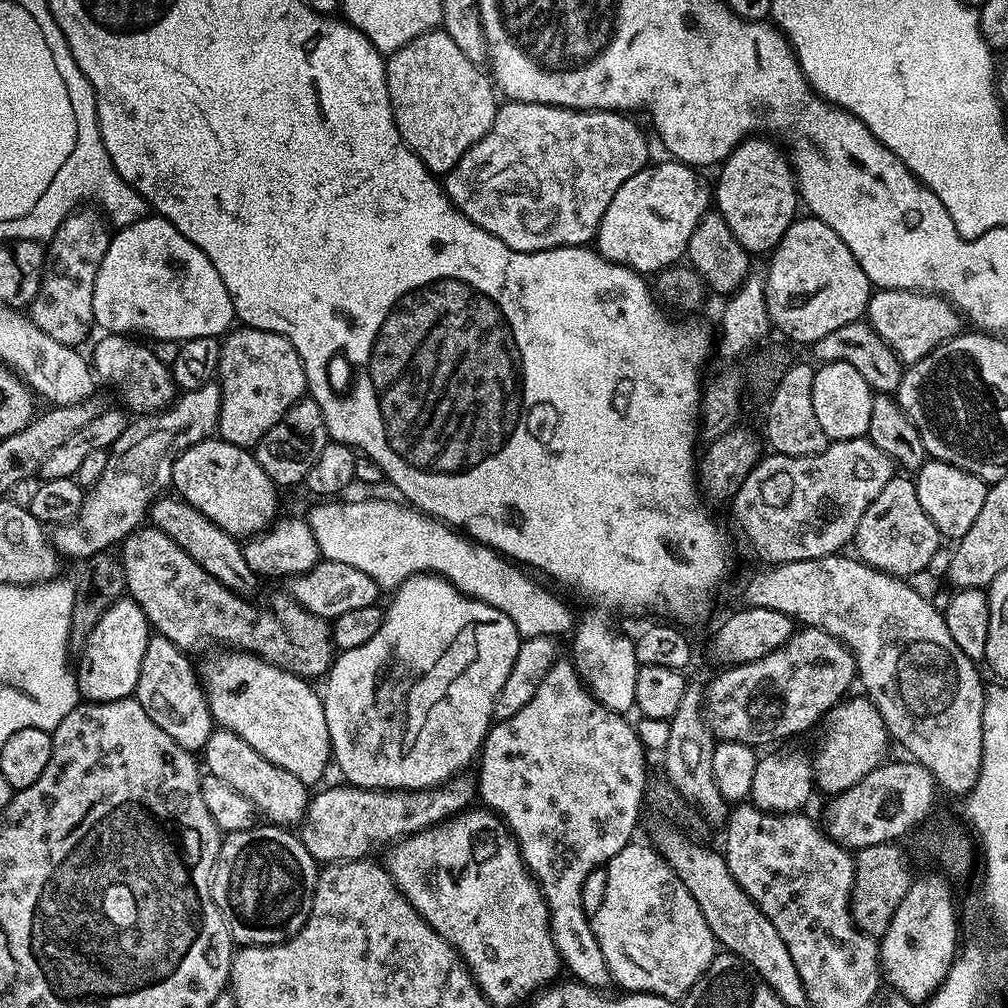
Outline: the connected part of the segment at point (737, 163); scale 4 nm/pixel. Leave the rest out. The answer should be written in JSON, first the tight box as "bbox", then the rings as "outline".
{"bbox":[714,138,798,253],"outline":[[[748,138],[726,157],[719,165],[718,171],[720,171],[720,177],[716,180],[716,188],[714,184],[715,211],[720,212],[722,218],[726,218],[726,226],[730,226],[734,238],[738,238],[738,242],[748,253],[771,253],[772,249],[778,246],[782,234],[786,234],[786,230],[798,216],[796,177],[785,153],[771,139]]]}

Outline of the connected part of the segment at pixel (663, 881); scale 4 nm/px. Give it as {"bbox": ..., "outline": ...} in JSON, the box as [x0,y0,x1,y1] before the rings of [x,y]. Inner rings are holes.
{"bbox":[590,842,718,1001],"outline":[[[633,842],[627,844],[625,848],[622,850],[618,850],[618,854],[614,854],[614,858],[609,860],[607,865],[608,869],[608,877],[606,878],[606,898],[602,898],[602,906],[598,906],[598,910],[594,913],[591,913],[590,919],[592,921],[592,933],[594,934],[594,938],[598,938],[598,946],[602,950],[602,958],[606,958],[606,966],[612,971],[612,979],[618,985],[621,984],[621,989],[627,990],[628,992],[653,992],[655,996],[665,996],[667,1000],[679,1001],[682,997],[685,996],[687,992],[694,986],[694,982],[698,982],[698,978],[700,975],[708,969],[710,966],[710,962],[717,956],[718,954],[718,945],[716,942],[716,936],[710,930],[710,926],[706,922],[706,918],[702,914],[702,910],[698,910],[698,902],[694,902],[694,898],[690,894],[690,890],[686,890],[686,886],[682,886],[682,882],[672,873],[671,870],[663,870],[664,872],[660,872],[660,868],[662,869],[662,857],[659,852],[655,850],[649,850],[649,852],[644,852],[644,848],[639,842]]]}

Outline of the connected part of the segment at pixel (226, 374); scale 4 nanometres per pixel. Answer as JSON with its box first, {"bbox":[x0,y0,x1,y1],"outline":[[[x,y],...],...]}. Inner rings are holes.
{"bbox":[219,326,308,449],"outline":[[[247,326],[237,327],[223,337],[220,345],[219,439],[251,449],[270,426],[274,426],[306,392],[308,379],[298,350],[286,336]]]}

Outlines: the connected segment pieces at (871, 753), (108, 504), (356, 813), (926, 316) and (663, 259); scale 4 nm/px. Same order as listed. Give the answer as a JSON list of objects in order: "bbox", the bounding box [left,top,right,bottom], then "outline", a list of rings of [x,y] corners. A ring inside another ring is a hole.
[{"bbox":[810,695,890,794],"outline":[[[849,695],[835,704],[822,717],[822,727],[819,729],[820,741],[816,744],[816,753],[810,756],[812,778],[817,789],[827,794],[844,792],[854,782],[862,782],[870,770],[885,763],[890,745],[888,730],[883,724],[882,714],[875,708],[868,696]]]},{"bbox":[50,418,178,558],"outline":[[[140,418],[136,425],[125,427],[124,433],[117,438],[108,452],[106,470],[102,470],[102,478],[92,485],[85,495],[84,505],[76,519],[61,524],[51,533],[50,540],[57,553],[64,556],[81,556],[87,558],[99,552],[109,551],[119,545],[130,533],[145,523],[154,503],[153,497],[139,496],[132,492],[132,476],[144,484],[172,483],[172,461],[178,452],[175,447],[160,448],[160,431],[162,425],[156,418]]]},{"bbox":[298,774,478,865],"outline":[[[457,774],[435,788],[369,790],[343,786],[328,788],[317,796],[315,793],[298,828],[300,841],[317,862],[325,865],[365,859],[375,844],[399,841],[465,811],[478,796],[477,777],[468,775]]]},{"bbox":[866,288,962,366],"outline":[[[897,288],[873,291],[872,297],[868,300],[866,320],[896,352],[898,359],[908,366],[918,363],[938,345],[953,340],[962,332],[961,313],[944,297],[926,292],[903,292]]]},{"bbox":[594,162,710,274],"outline":[[[679,162],[667,163],[657,168],[645,166],[622,186],[622,190],[618,190],[618,194],[614,194],[610,206],[606,206],[606,214],[602,214],[594,244],[600,255],[610,262],[624,264],[641,274],[655,274],[664,268],[673,267],[687,253],[694,226],[698,226],[704,213],[709,211],[710,188],[696,177],[699,176],[697,169]]]}]

